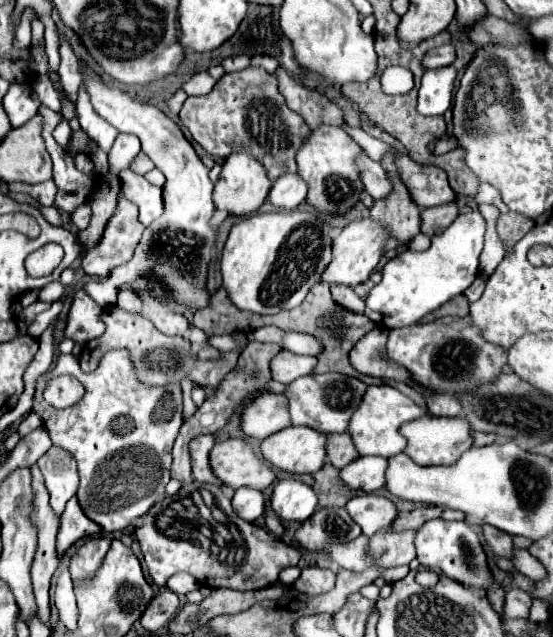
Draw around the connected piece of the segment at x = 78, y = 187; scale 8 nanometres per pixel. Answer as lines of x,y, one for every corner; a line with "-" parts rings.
40,107
44,115
44,141
46,141
46,151
52,157
54,163
54,181
58,185
58,195
56,195
56,207
64,209
66,213
74,213
80,205
88,203
92,197
92,191
96,191
96,181
90,175
84,175
82,171
76,169
74,157
70,157
52,137
52,131
58,127
62,121
60,113
50,111
48,107

